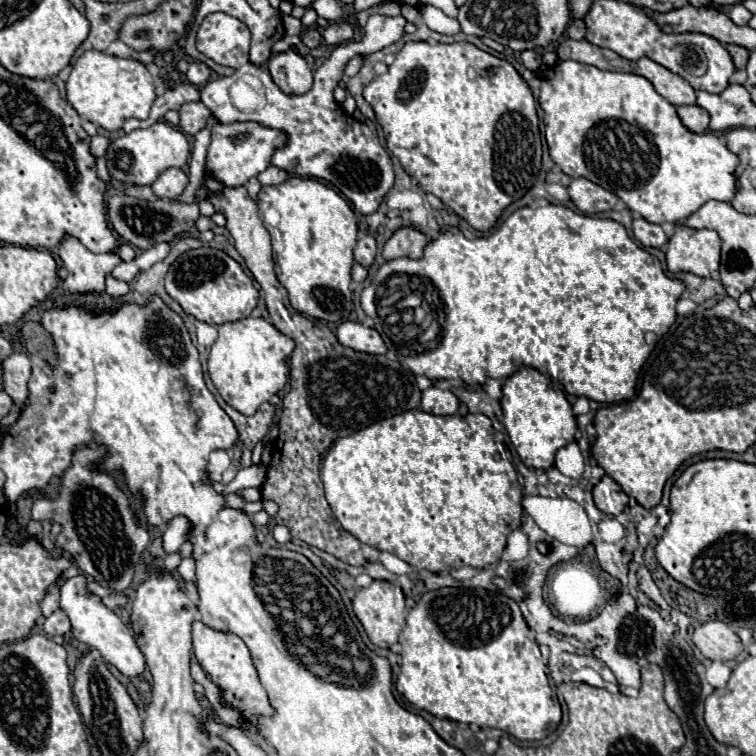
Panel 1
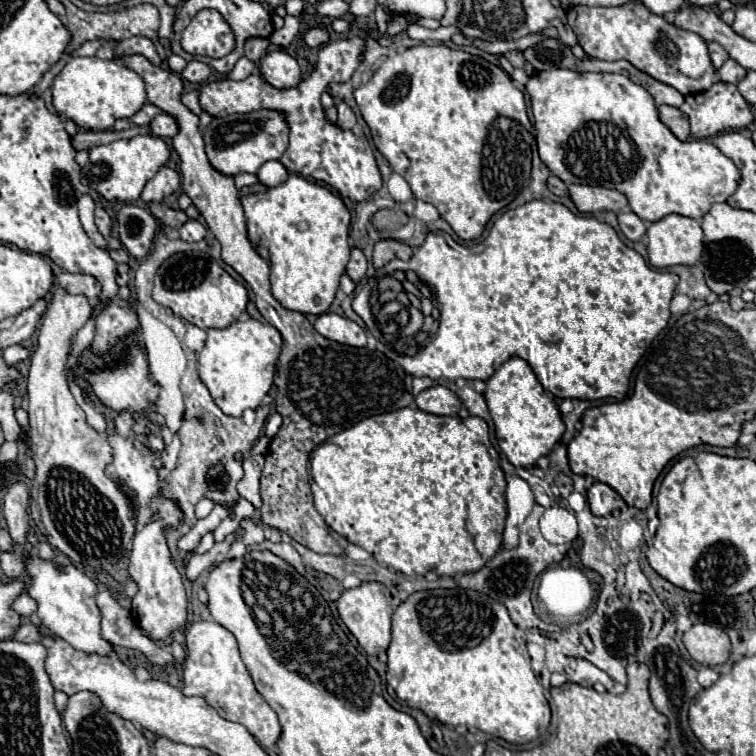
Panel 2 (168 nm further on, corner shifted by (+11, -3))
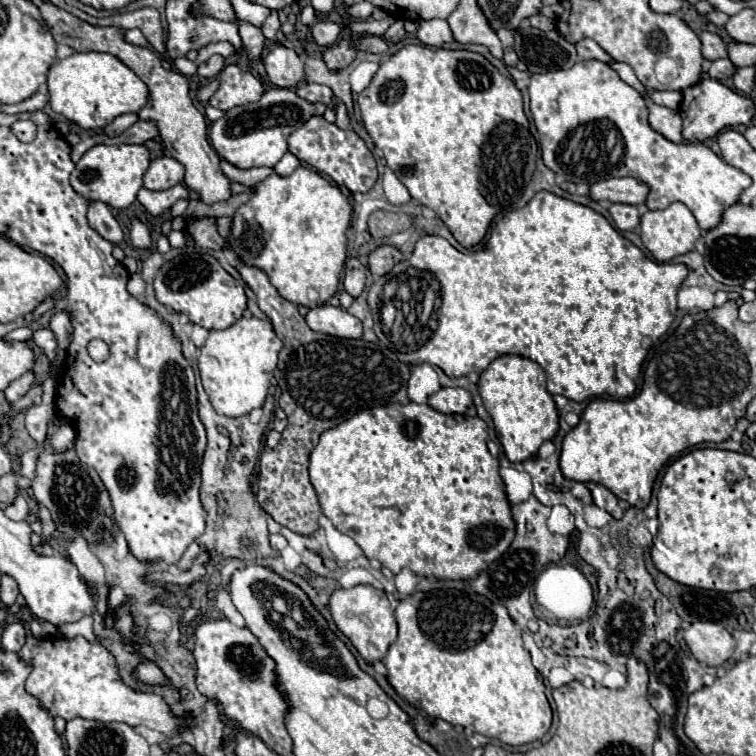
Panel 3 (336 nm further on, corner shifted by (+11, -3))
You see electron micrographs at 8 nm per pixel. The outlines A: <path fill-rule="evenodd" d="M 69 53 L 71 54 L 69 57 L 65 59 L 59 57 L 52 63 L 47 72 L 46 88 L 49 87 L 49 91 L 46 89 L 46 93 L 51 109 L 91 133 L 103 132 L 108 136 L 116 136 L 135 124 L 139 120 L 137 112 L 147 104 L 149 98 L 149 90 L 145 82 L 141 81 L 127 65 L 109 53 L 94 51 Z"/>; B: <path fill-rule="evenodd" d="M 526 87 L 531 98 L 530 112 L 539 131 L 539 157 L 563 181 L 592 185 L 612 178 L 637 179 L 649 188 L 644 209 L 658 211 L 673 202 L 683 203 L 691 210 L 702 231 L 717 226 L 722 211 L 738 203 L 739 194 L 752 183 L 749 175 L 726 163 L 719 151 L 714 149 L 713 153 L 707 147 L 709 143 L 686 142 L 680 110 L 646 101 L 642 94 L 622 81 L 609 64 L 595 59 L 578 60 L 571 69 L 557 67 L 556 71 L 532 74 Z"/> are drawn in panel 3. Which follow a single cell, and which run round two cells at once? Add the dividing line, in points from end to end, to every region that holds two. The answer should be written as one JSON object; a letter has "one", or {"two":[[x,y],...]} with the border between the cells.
{"A":{"two":[[136,114],[134,112],[119,114],[102,131]]},"B":{"two":[[647,101],[648,123],[666,138],[674,142],[684,141]]}}

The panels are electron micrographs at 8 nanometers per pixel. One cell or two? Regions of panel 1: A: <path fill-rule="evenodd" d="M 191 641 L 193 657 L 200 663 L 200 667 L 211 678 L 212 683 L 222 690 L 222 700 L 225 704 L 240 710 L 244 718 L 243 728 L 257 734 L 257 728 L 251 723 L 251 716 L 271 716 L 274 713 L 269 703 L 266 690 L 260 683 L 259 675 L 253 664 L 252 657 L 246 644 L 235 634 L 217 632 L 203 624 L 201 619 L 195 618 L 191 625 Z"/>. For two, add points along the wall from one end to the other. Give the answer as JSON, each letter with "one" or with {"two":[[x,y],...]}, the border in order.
{"A":"one"}

